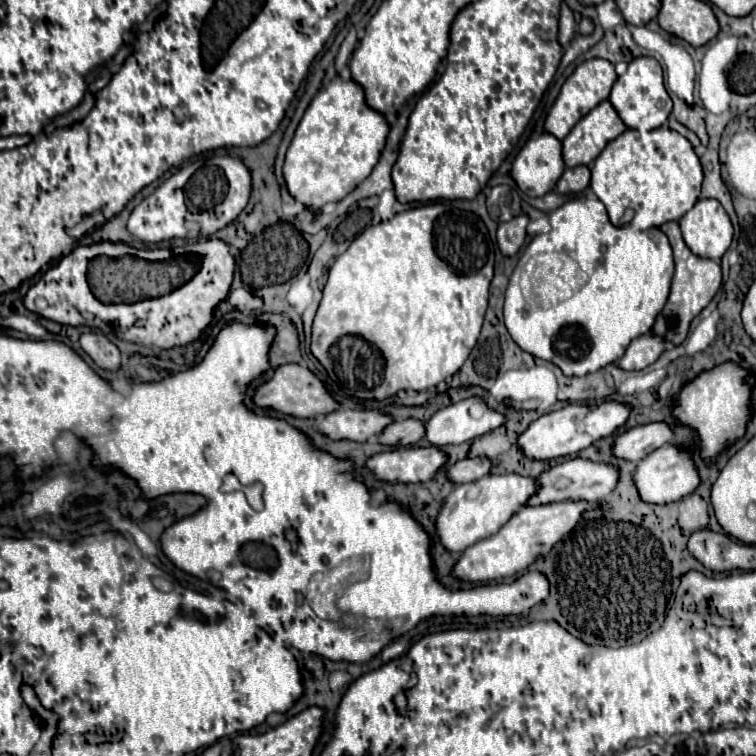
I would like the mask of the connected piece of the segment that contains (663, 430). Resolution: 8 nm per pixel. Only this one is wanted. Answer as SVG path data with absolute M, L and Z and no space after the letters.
M650 422L644 426L630 428L628 432L620 434L614 442L614 454L618 458L626 458L632 462L642 460L650 452L658 450L666 442L674 438L674 432L670 424L666 422Z

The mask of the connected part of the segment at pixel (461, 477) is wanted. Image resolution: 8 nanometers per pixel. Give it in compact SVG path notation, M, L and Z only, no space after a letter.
M464 458L448 470L448 476L454 484L464 484L464 482L480 480L482 476L490 474L490 468L492 462L488 458Z

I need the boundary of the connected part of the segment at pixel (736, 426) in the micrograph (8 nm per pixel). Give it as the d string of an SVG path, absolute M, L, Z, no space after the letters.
M732 362L716 366L710 372L702 372L698 378L688 382L680 394L676 396L674 404L674 418L682 424L688 424L692 430L698 432L696 442L699 454L704 460L714 460L716 454L738 436L744 434L748 422L748 406L750 406L750 390L754 378L746 378L748 372Z

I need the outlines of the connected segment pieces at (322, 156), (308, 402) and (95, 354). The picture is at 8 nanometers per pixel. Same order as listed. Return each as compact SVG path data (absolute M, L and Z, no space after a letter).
M334 76L312 98L286 152L284 180L290 194L316 210L326 202L342 200L378 164L388 130L386 118L366 104L362 86Z
M302 364L280 366L274 372L272 380L264 382L258 388L254 400L258 406L266 406L266 408L272 408L272 410L296 416L296 418L314 418L318 414L330 414L340 408L340 404L332 398L332 394L326 390L326 386Z
M84 332L80 336L80 346L100 368L106 368L106 370L120 368L120 350L104 334Z

